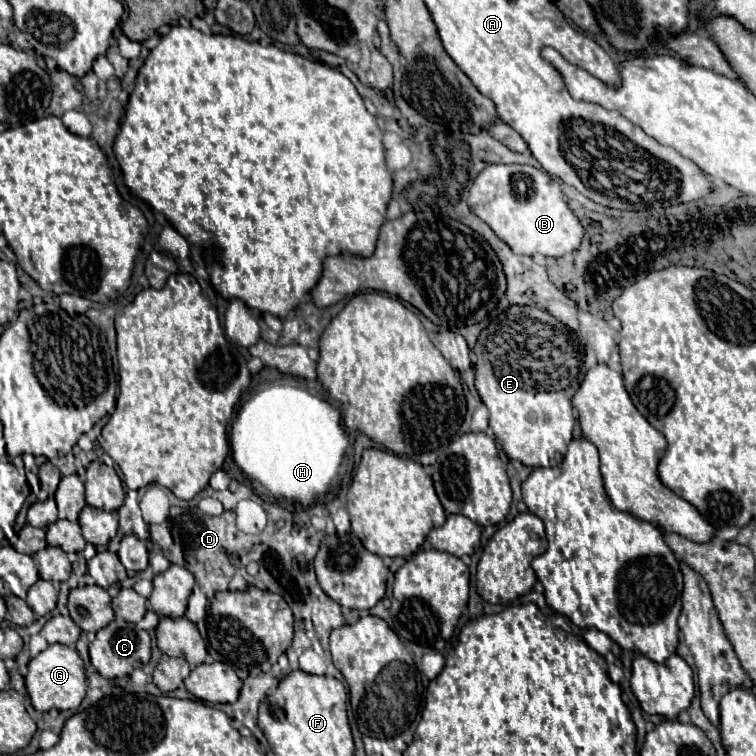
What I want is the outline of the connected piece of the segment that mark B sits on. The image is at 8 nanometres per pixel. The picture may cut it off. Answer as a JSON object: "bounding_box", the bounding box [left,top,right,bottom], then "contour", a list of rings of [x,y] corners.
{"bounding_box":[468,164,584,256],"contour":[[[488,164],[474,180],[468,206],[500,240],[524,256],[564,256],[580,248],[584,226],[564,200],[560,184],[544,170],[524,164]]]}

